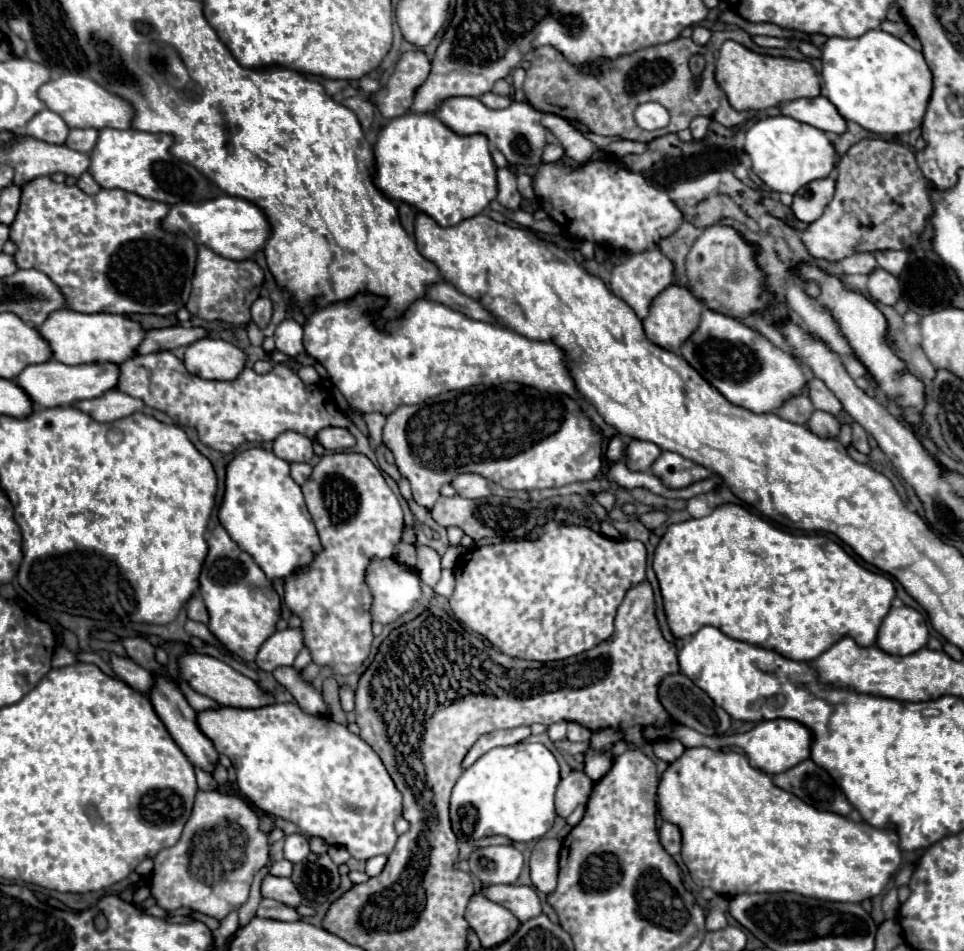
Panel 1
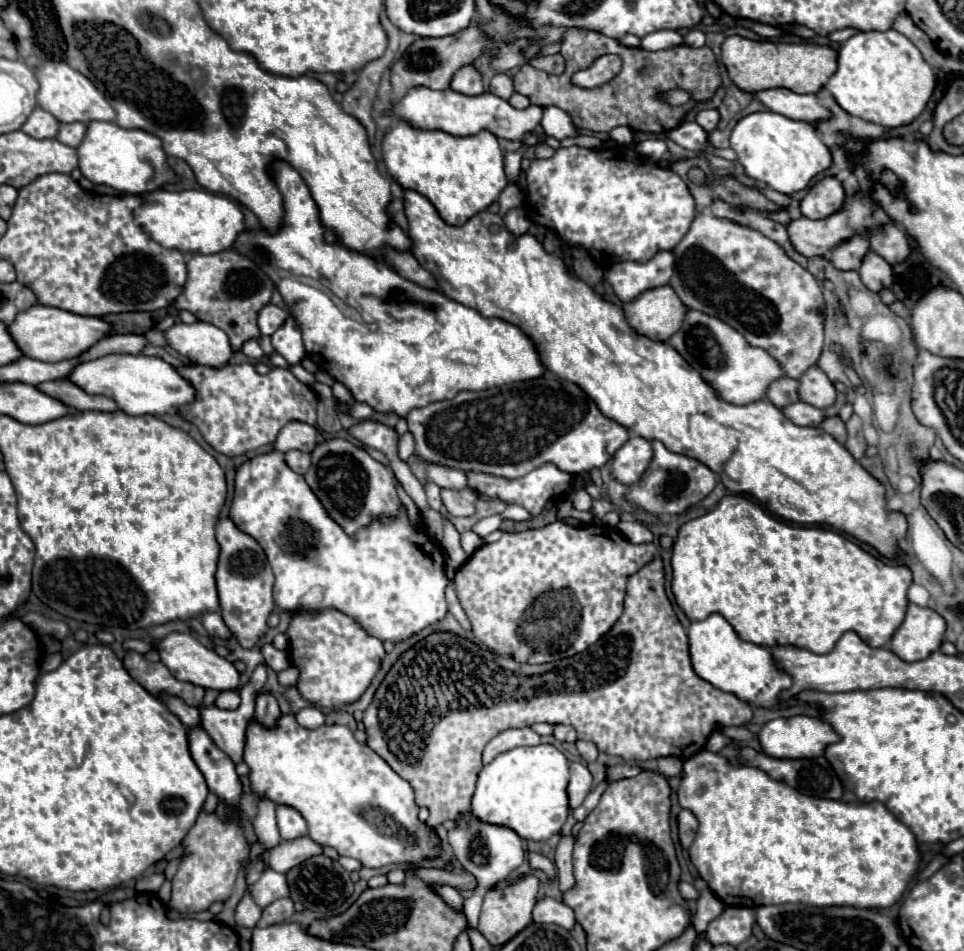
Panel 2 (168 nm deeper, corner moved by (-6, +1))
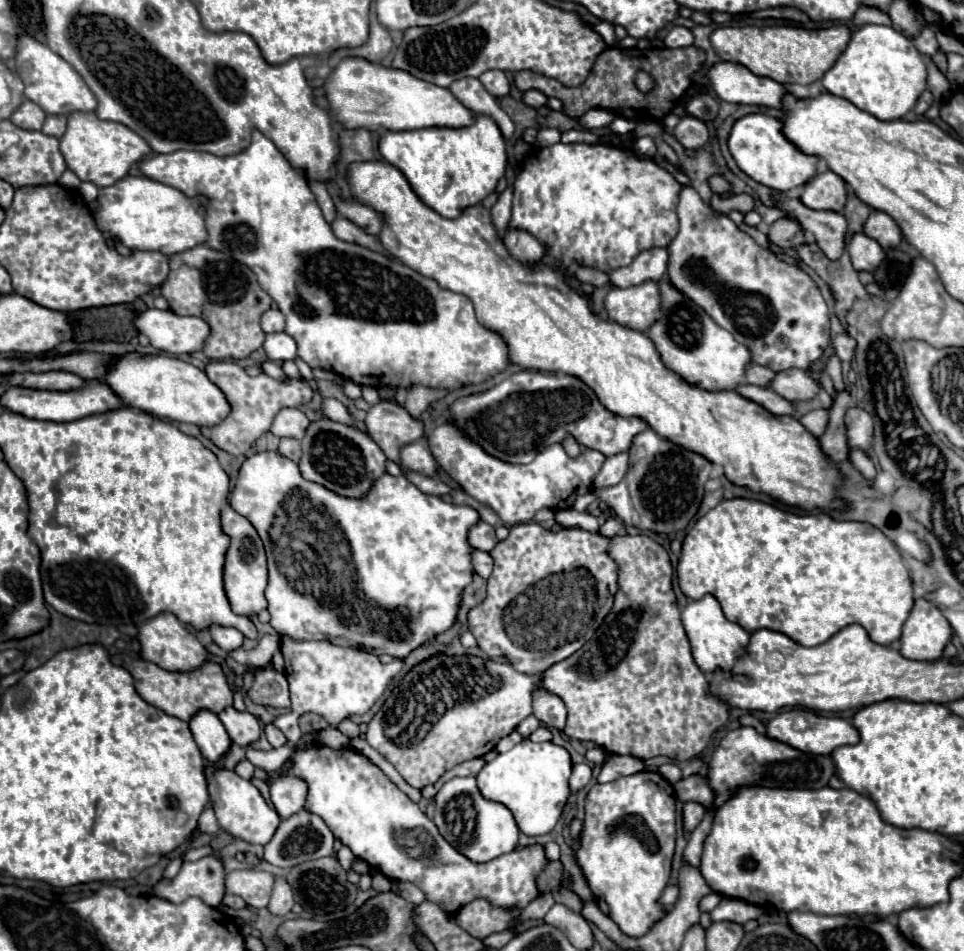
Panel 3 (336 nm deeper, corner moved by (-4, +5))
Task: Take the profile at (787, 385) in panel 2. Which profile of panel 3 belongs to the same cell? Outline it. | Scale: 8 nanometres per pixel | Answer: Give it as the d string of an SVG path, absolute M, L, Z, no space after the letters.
M752 363L746 369L746 381L756 387L768 387L768 381L772 381L772 377L776 377L772 369L764 369L762 365L756 365L756 363Z

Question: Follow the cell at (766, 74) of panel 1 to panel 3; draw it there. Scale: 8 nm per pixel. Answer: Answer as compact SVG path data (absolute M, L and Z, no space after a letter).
M722 27L710 35L710 41L722 61L736 61L752 69L758 77L770 77L778 83L808 85L824 77L836 63L836 57L850 41L848 27L800 29L800 27Z

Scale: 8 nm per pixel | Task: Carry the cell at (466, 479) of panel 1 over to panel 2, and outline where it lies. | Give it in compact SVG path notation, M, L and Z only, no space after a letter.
M426 463L426 477L430 481L434 481L438 487L446 487L446 489L464 489L466 487L466 475L462 471L450 469L446 465Z

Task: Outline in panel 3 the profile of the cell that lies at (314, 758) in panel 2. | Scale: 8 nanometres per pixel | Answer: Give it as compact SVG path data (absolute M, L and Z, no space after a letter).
M314 743L314 745L310 745L308 749L302 749L302 751L292 753L292 755L290 755L290 763L292 763L292 767L288 767L288 769L284 771L284 775L288 775L288 777L304 777L304 781L308 781L308 797L306 797L306 805L304 805L304 809L308 809L308 813L314 813L314 815L322 817L324 823L332 829L332 835L334 835L338 841L342 841L342 845L350 847L350 851L352 851L358 859L366 861L366 863L372 865L372 867L378 867L378 869L380 869L386 877L390 877L390 879L402 879L402 881L412 881L412 883L416 883L420 889L424 889L428 901L438 903L444 911L456 913L460 907L464 907L466 903L470 903L470 901L474 901L474 899L478 899L478 897L490 899L494 905L500 905L500 907L522 907L522 909L524 909L534 897L538 897L538 889L536 889L534 879L536 879L536 875L538 875L538 873L546 867L546 863L548 863L546 857L544 857L544 849L542 849L540 845L532 845L532 847L526 847L526 849L522 849L522 851L512 851L512 853L502 855L502 857L496 857L496 859L492 859L492 861L488 861L488 863L472 863L468 857L464 857L462 853L458 853L458 851L440 835L440 831L438 831L436 825L426 817L426 813L424 813L404 791L400 791L398 785L394 785L394 783L384 775L384 771L382 771L380 767L376 767L366 755L362 755L362 753L354 751L354 749L340 749L340 751L338 751L338 749L330 749L330 747L322 745L322 743Z

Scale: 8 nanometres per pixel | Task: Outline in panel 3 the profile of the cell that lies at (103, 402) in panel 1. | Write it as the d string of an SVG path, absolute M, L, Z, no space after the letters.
M14 373L8 385L20 385L30 389L48 389L48 391L76 391L88 385L82 377L76 377L76 373Z

